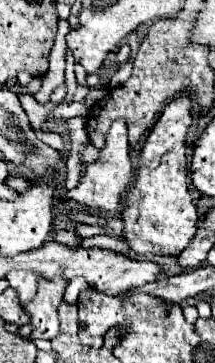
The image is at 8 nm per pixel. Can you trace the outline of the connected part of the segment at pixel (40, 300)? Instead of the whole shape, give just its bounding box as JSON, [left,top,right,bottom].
[23,274,69,340]

